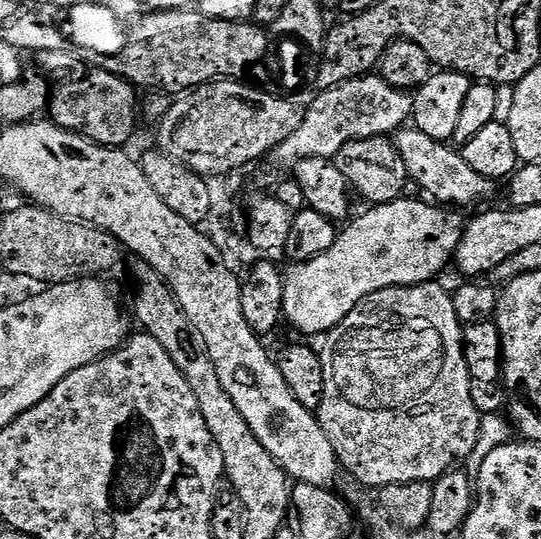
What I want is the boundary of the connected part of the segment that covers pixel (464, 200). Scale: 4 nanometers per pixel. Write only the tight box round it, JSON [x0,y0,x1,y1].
[394,126,498,210]

